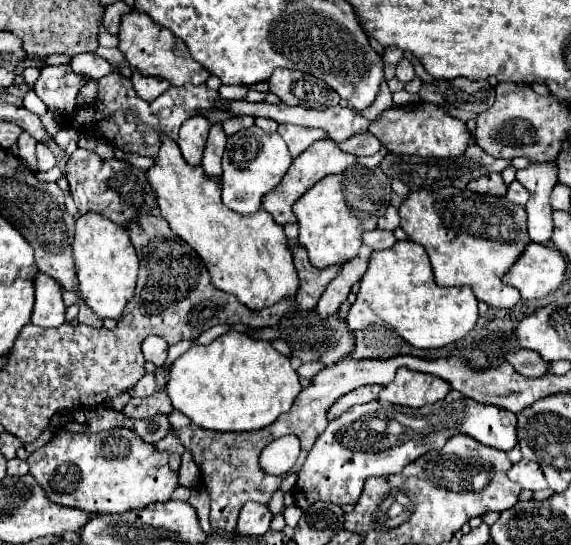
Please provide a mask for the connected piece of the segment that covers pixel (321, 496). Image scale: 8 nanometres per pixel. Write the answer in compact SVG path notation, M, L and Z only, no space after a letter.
M450 391L448 397L436 405L424 405L420 409L388 405L384 401L354 405L332 419L310 449L298 471L296 487L292 489L296 505L304 511L318 501L354 505L370 475L400 473L400 469L420 457L420 453L440 449L440 445L456 433L468 433L488 447L510 451L516 445L516 415L494 405L480 405L468 397L464 399L464 395L456 391Z

